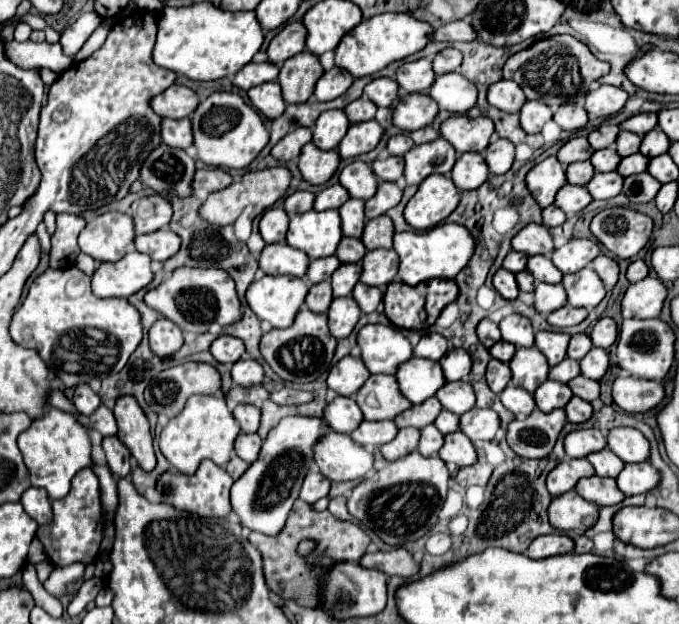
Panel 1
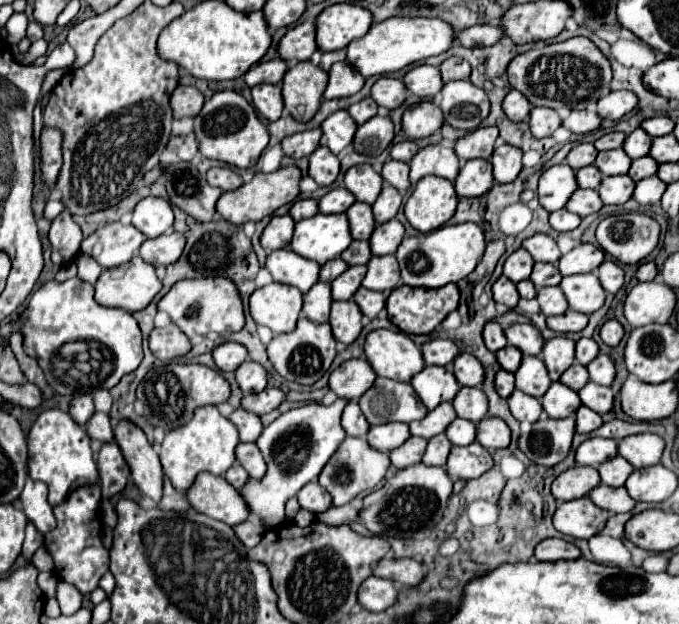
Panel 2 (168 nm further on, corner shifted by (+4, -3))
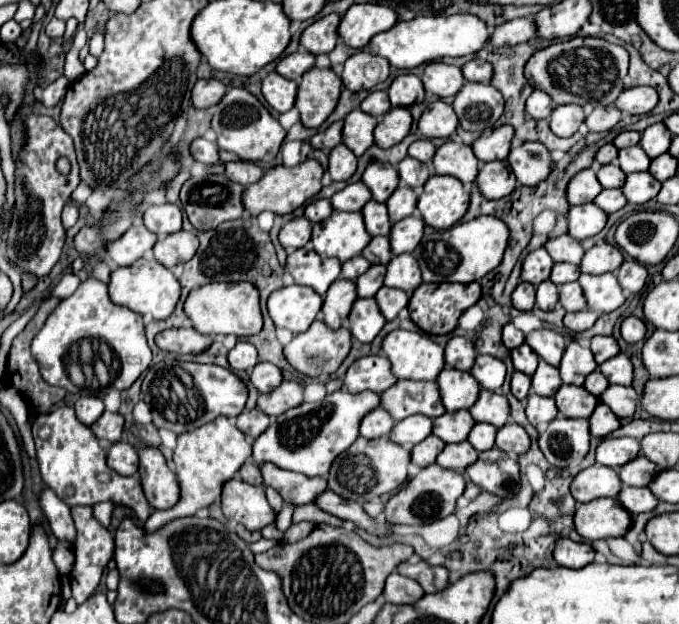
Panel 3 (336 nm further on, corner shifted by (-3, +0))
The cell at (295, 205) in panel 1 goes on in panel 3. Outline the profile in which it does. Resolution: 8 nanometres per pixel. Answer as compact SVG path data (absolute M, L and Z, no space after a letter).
M315 199L305 207L305 217L311 223L319 223L319 221L327 219L331 213L333 213L333 207L331 207L329 199Z

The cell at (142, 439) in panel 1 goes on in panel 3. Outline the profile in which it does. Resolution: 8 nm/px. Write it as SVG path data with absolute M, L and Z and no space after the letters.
M155 447L139 451L139 475L145 497L153 509L171 509L179 501L179 483Z

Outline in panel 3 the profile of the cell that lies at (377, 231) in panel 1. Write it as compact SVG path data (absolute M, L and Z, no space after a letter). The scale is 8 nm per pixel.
M409 215L401 221L397 221L391 227L391 235L389 235L393 255L411 253L419 245L419 241L423 237L423 231L425 231L425 221L421 217Z

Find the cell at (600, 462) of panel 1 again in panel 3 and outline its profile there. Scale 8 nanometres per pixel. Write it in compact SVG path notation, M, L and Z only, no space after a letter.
M639 455L637 459L629 461L619 469L619 477L623 485L629 485L629 487L647 487L657 473L659 473L657 465L645 459L643 455Z

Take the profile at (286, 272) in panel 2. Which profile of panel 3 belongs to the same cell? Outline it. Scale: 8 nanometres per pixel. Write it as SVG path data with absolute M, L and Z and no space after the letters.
M309 245L297 249L287 257L287 273L293 275L297 285L315 289L319 295L325 295L329 285L339 277L341 263L339 259L325 259L317 255Z

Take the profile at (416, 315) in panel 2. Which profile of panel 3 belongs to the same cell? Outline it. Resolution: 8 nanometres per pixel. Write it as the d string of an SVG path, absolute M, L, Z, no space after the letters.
M423 283L419 285L409 301L409 313L411 319L419 325L421 331L431 335L447 335L451 333L463 311L467 311L471 305L475 305L481 297L481 285L479 283Z

